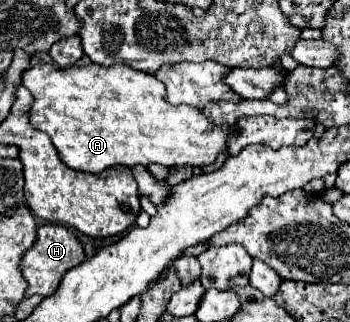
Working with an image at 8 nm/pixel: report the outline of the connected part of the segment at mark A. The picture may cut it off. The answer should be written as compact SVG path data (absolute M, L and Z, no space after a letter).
M38 64L28 68L22 74L22 84L32 92L34 104L30 110L30 122L46 132L56 146L60 158L74 170L92 172L98 174L112 166L148 166L152 162L162 166L204 166L214 164L218 154L228 152L228 138L236 134L236 126L226 124L214 124L208 120L208 116L188 104L172 106L164 100L166 86L150 74L136 72L130 66L114 64L114 66L100 66L100 64L88 64L82 68L70 66L70 68L58 68L56 64Z

